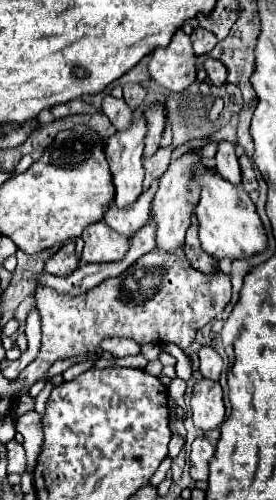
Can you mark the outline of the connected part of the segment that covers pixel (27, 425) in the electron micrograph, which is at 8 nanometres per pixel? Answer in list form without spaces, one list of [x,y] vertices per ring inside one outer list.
[[[29,411],[17,417],[17,431],[23,435],[23,447],[27,453],[27,473],[31,473],[35,469],[35,461],[39,457],[41,443],[43,443],[41,415],[37,411]]]

